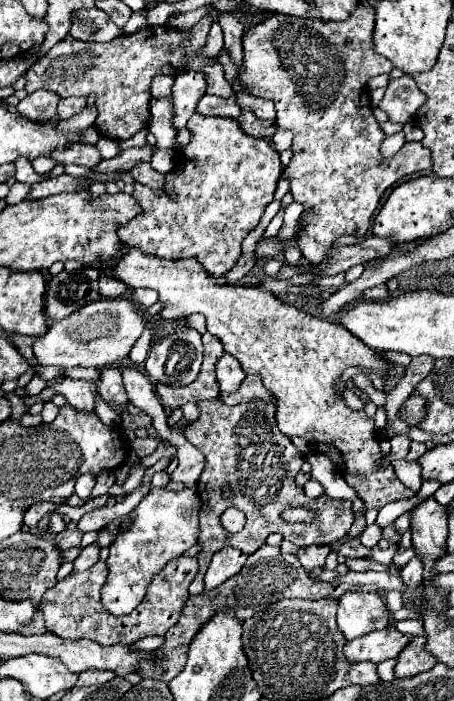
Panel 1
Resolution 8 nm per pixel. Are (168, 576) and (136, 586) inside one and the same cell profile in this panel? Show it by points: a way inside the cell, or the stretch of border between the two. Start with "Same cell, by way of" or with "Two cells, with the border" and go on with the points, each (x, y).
Two cells, with the border (130, 613), (136, 606), (140, 605), (140, 602), (142, 602), (146, 595), (148, 584), (165, 566), (165, 563), (183, 555)

